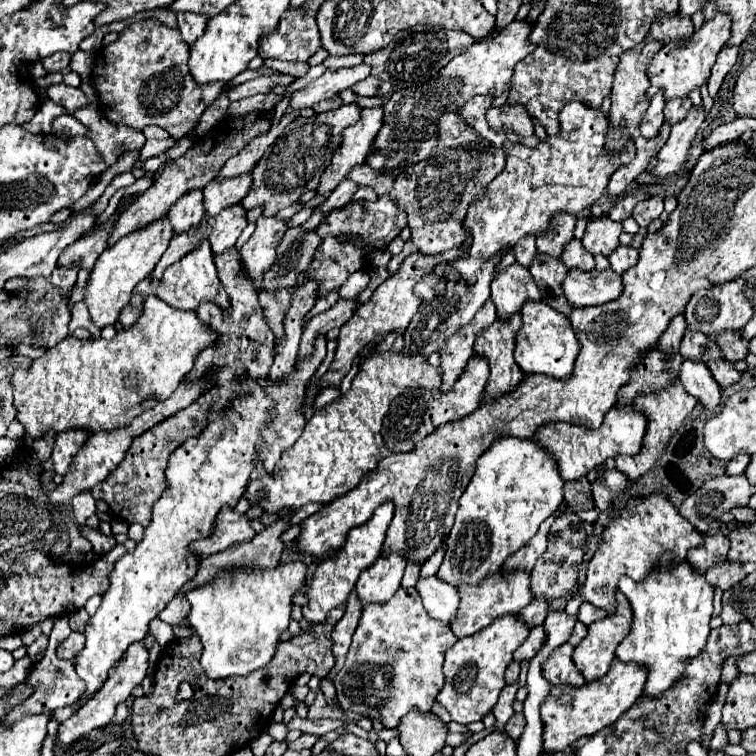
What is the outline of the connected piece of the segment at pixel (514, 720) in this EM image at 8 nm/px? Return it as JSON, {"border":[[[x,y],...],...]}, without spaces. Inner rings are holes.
{"border":[[[514,713],[514,715],[508,719],[504,731],[508,733],[508,737],[512,737],[514,741],[518,741],[520,735],[522,735],[522,731],[524,731],[524,715],[522,715],[522,713]]]}

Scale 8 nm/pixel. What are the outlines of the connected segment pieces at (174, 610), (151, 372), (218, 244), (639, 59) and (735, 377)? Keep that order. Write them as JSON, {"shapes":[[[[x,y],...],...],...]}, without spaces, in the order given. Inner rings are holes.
{"shapes":[[[[176,595],[176,597],[168,603],[168,607],[164,607],[164,611],[158,613],[158,619],[162,619],[162,621],[168,623],[168,625],[182,625],[182,621],[184,621],[186,615],[188,615],[188,611],[190,611],[188,601],[186,601],[182,595]]],[[[148,295],[142,305],[142,315],[130,329],[122,329],[116,333],[112,341],[106,339],[76,339],[66,337],[58,345],[50,347],[42,357],[34,359],[30,369],[16,369],[14,383],[14,405],[18,409],[16,419],[24,425],[26,435],[32,439],[40,439],[42,433],[54,429],[56,433],[68,431],[72,427],[82,427],[88,431],[114,431],[130,423],[144,409],[152,407],[154,399],[158,401],[170,397],[178,383],[190,373],[194,367],[194,355],[212,343],[214,335],[206,331],[206,325],[198,319],[196,311],[178,311],[166,305],[156,295]]],[[[236,203],[222,209],[218,215],[204,215],[200,225],[208,229],[208,241],[212,245],[212,251],[222,253],[234,247],[242,229],[248,225],[246,209],[242,207],[242,203]]],[[[646,39],[642,43],[638,43],[638,47],[632,47],[630,51],[624,51],[620,55],[620,63],[616,67],[616,73],[614,73],[614,83],[612,83],[612,107],[610,107],[610,123],[612,127],[620,129],[624,127],[626,133],[618,139],[618,141],[608,141],[608,149],[610,151],[620,151],[628,139],[632,139],[634,131],[640,127],[640,121],[646,113],[646,107],[648,107],[648,97],[646,97],[646,91],[650,87],[650,81],[646,77],[646,65],[652,61],[652,57],[662,49],[660,43],[646,43]]],[[[710,361],[710,371],[712,371],[712,377],[718,381],[720,387],[730,387],[734,385],[736,381],[740,381],[740,373],[734,369],[732,363],[728,361]]]]}

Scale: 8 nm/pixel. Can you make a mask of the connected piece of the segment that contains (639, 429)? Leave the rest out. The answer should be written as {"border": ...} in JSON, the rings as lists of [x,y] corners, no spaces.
{"border":[[[614,405],[612,411],[606,413],[606,419],[602,421],[602,427],[588,429],[578,427],[570,423],[548,423],[548,427],[542,427],[542,431],[536,431],[534,439],[544,445],[556,459],[560,477],[564,481],[586,477],[586,473],[598,465],[602,465],[608,457],[614,455],[636,455],[642,447],[642,439],[646,433],[646,415],[644,411],[638,411],[634,405]]]}

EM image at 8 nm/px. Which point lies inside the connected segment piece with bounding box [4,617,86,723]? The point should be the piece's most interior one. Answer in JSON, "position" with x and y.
{"position":[55,682]}

